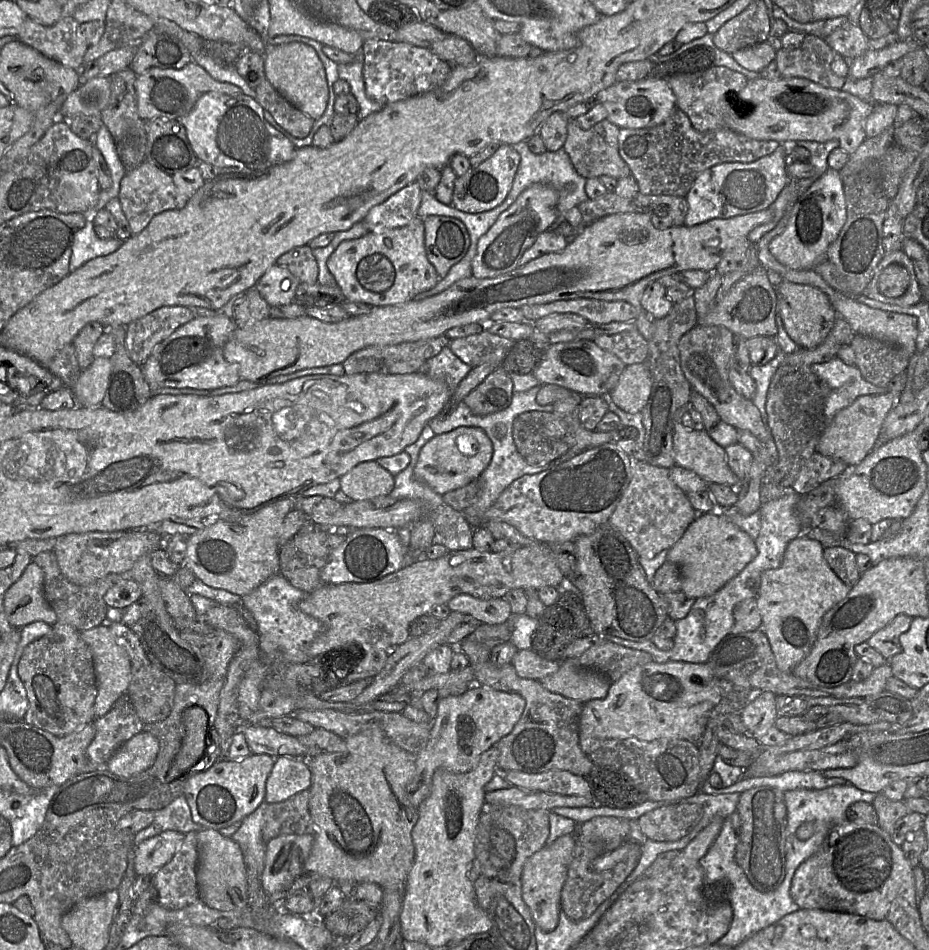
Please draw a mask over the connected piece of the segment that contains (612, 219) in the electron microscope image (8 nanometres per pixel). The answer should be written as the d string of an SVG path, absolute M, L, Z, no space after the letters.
M767 208L728 219L712 219L691 227L672 226L665 230L658 230L652 225L649 213L630 212L610 215L592 224L585 224L582 232L559 253L545 254L498 277L470 276L461 279L446 290L419 301L410 300L399 305L376 307L368 314L350 317L336 323L326 323L313 317L302 316L295 319L266 318L249 327L236 328L224 346L224 357L229 363L239 364L240 380L262 384L275 377L300 370L342 364L354 352L370 346L390 346L431 339L445 335L449 329L456 326L487 323L494 312L503 308L520 309L524 305L546 304L576 298L626 301L632 304L639 311L635 320L637 329L649 341L653 336L654 319L641 306L641 297L647 286L663 276L685 270L714 272L730 244L736 239L747 237L754 228L770 222L772 218L772 210Z

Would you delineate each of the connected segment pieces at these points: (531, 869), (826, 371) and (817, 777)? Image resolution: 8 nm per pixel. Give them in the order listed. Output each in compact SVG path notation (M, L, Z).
M568 834L561 836L552 844L545 845L534 853L523 866L521 874L522 899L531 913L535 926L545 932L553 931L558 925L561 912L561 890L567 878L574 846L575 835Z
M838 356L828 362L814 364L812 371L831 388L831 393L825 402L824 408L826 426L830 424L840 410L852 404L859 396L880 395L888 392L887 387L878 387L866 381L856 366L847 365Z
M790 771L772 777L742 777L730 787L719 789L712 787L707 779L701 784L700 792L710 795L742 793L756 787L774 787L787 792L798 789L818 790L846 784L847 781L842 778L828 778L817 771Z

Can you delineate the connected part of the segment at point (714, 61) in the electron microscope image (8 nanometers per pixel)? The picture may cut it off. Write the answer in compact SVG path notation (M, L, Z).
M709 32L701 38L682 44L669 55L671 56L665 62L656 63L648 77L665 78L675 74L695 73L712 66L725 66L743 74L748 80L761 77L759 72L745 69L730 54L717 48L713 34Z

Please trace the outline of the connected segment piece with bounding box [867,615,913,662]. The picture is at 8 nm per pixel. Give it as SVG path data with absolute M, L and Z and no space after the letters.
M898 615L887 626L877 631L867 642L876 649L888 662L902 650L899 637L907 632L912 623L912 617Z

